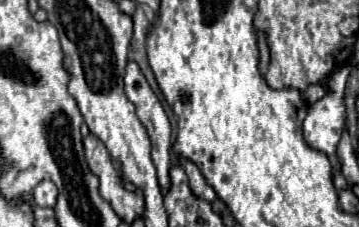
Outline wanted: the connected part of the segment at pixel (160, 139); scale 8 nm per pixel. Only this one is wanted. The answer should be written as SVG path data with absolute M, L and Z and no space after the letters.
M137 63L127 65L125 93L133 101L133 105L137 107L137 117L145 125L147 135L151 139L151 147L153 147L151 155L153 155L153 163L157 167L157 179L159 179L159 185L161 185L161 193L165 195L171 187L171 181L169 181L169 171L171 171L171 155L169 155L169 151L171 151L171 125L169 125L169 119L167 119L159 99L155 97L147 79L139 71Z

